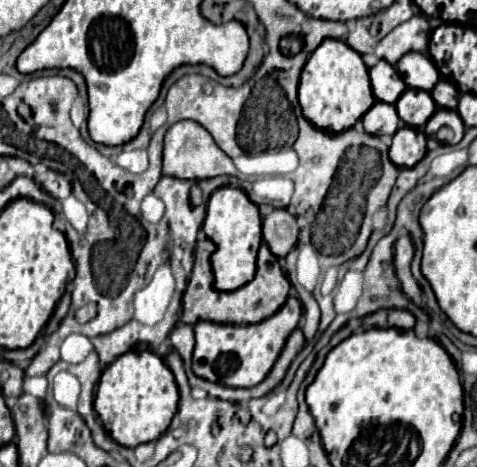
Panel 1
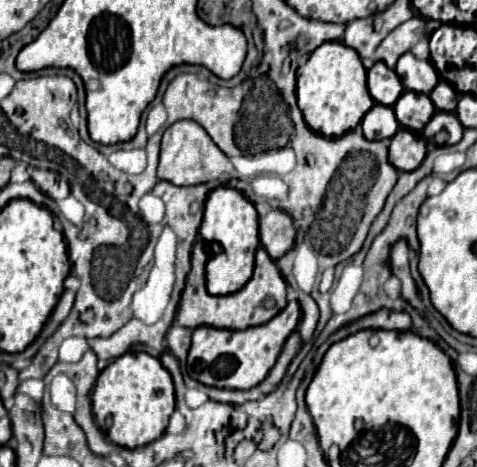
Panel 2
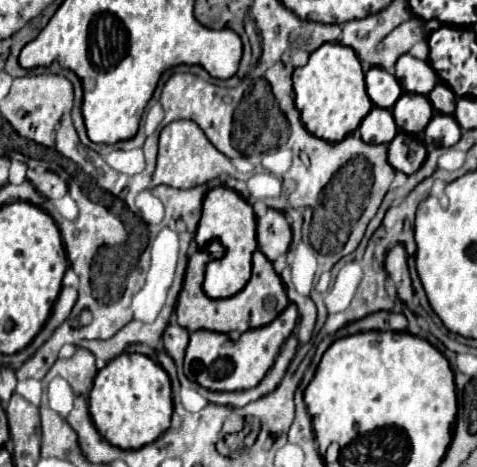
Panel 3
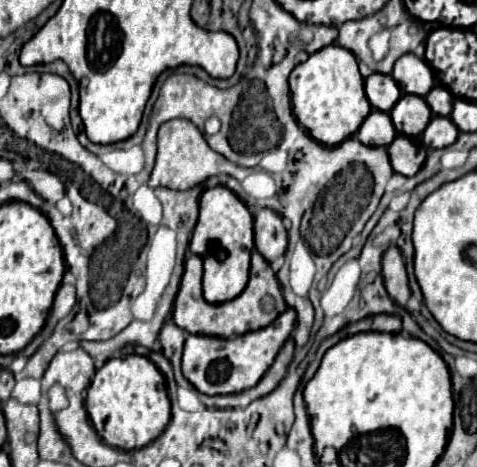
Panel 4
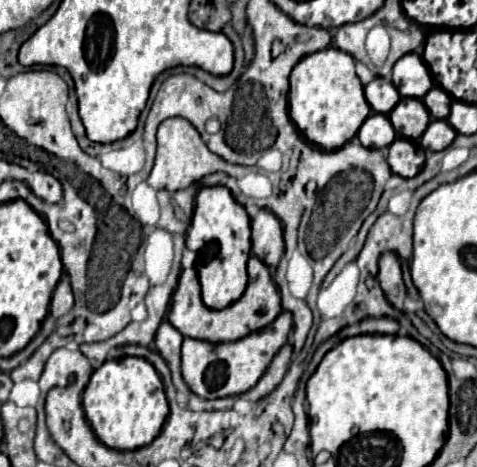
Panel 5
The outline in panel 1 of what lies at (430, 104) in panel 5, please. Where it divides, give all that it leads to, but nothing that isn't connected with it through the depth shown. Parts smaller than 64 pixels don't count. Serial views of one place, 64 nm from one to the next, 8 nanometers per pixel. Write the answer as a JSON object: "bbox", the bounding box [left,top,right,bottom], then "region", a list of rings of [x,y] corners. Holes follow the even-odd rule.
{"bbox":[430,80,460,110],"region":[[[440,80],[440,84],[436,84],[436,88],[430,92],[434,102],[440,106],[440,108],[450,108],[454,110],[456,104],[458,104],[458,98],[460,98],[460,92],[456,88],[456,84],[448,82],[448,80]]]}

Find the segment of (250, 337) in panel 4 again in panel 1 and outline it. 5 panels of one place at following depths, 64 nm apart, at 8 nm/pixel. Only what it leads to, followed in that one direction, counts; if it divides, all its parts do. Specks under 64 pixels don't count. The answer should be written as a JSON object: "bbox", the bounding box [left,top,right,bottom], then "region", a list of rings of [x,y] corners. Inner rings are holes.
{"bbox":[192,296,302,388],"region":[[[288,296],[280,312],[272,314],[268,320],[262,320],[258,324],[236,326],[236,324],[198,322],[194,326],[194,334],[196,334],[196,348],[192,358],[194,374],[210,382],[218,382],[224,386],[234,386],[234,388],[250,388],[260,384],[266,378],[266,374],[272,370],[288,336],[298,326],[300,316],[302,316],[300,300],[294,296]]]}

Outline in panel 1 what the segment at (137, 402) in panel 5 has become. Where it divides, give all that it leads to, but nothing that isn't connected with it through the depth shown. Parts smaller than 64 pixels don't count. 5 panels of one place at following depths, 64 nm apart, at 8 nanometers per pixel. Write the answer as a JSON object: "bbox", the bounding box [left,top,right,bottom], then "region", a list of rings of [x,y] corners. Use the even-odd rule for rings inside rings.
{"bbox":[94,352,178,448],"region":[[[126,352],[118,356],[104,372],[98,384],[94,410],[98,412],[106,432],[128,448],[158,440],[170,426],[178,410],[178,386],[166,362],[150,352]]]}

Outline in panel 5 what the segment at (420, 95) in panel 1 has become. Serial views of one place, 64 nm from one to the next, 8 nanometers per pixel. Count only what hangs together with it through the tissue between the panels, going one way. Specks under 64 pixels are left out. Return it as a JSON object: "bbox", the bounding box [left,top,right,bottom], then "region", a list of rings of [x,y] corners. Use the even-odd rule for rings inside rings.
{"bbox":[390,98,432,140],"region":[[[402,98],[396,108],[390,112],[390,122],[398,136],[416,140],[428,128],[432,116],[428,116],[428,108],[424,108],[422,100]]]}

